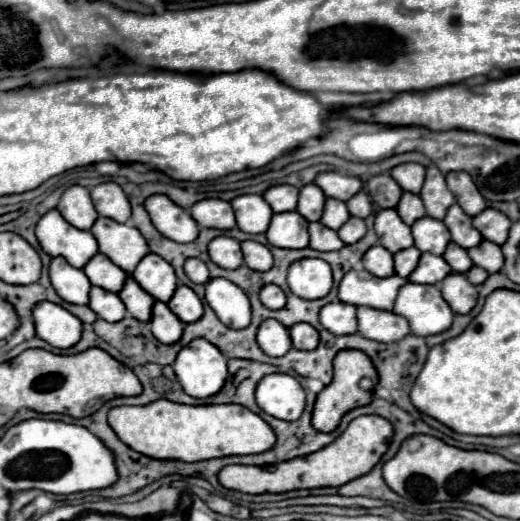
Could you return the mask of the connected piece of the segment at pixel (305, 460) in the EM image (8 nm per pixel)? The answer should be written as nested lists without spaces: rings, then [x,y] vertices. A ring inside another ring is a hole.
[[[358,416],[348,428],[324,450],[312,452],[308,456],[292,458],[286,462],[270,466],[226,466],[220,470],[218,478],[222,486],[246,494],[264,494],[264,492],[288,492],[298,488],[324,488],[324,486],[342,486],[358,476],[368,474],[384,456],[390,446],[394,428],[382,416]]]

